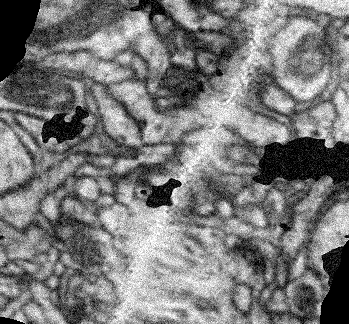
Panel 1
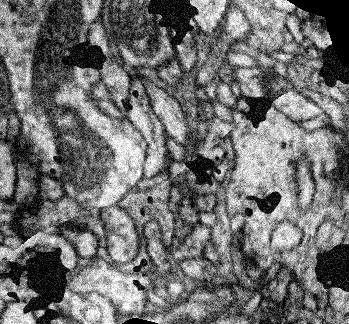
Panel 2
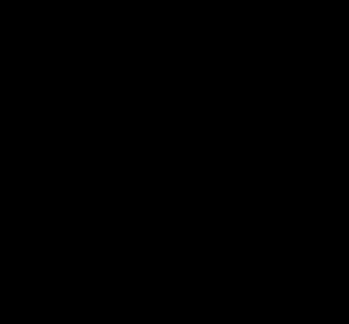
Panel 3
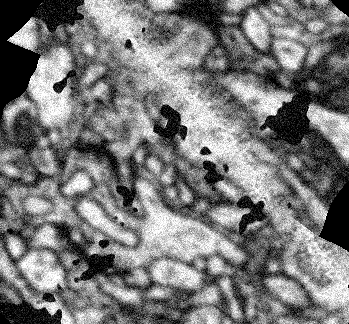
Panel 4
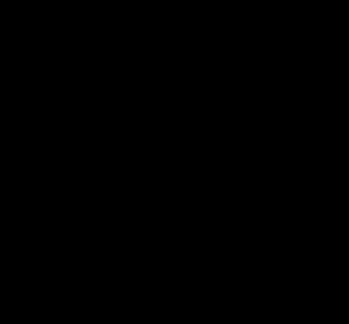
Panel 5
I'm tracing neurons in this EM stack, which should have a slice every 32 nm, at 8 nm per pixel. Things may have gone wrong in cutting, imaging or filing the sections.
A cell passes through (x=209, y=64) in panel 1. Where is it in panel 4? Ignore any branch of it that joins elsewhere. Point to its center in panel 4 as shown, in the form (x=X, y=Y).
(x=217, y=59)

